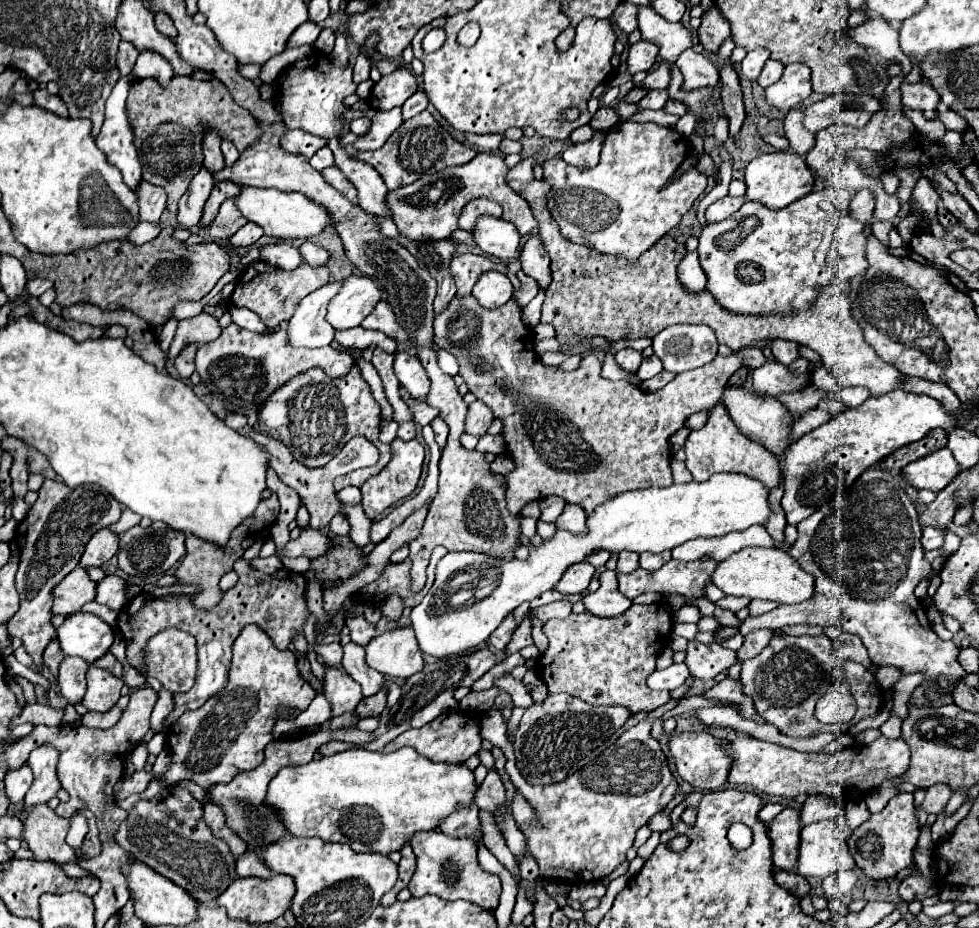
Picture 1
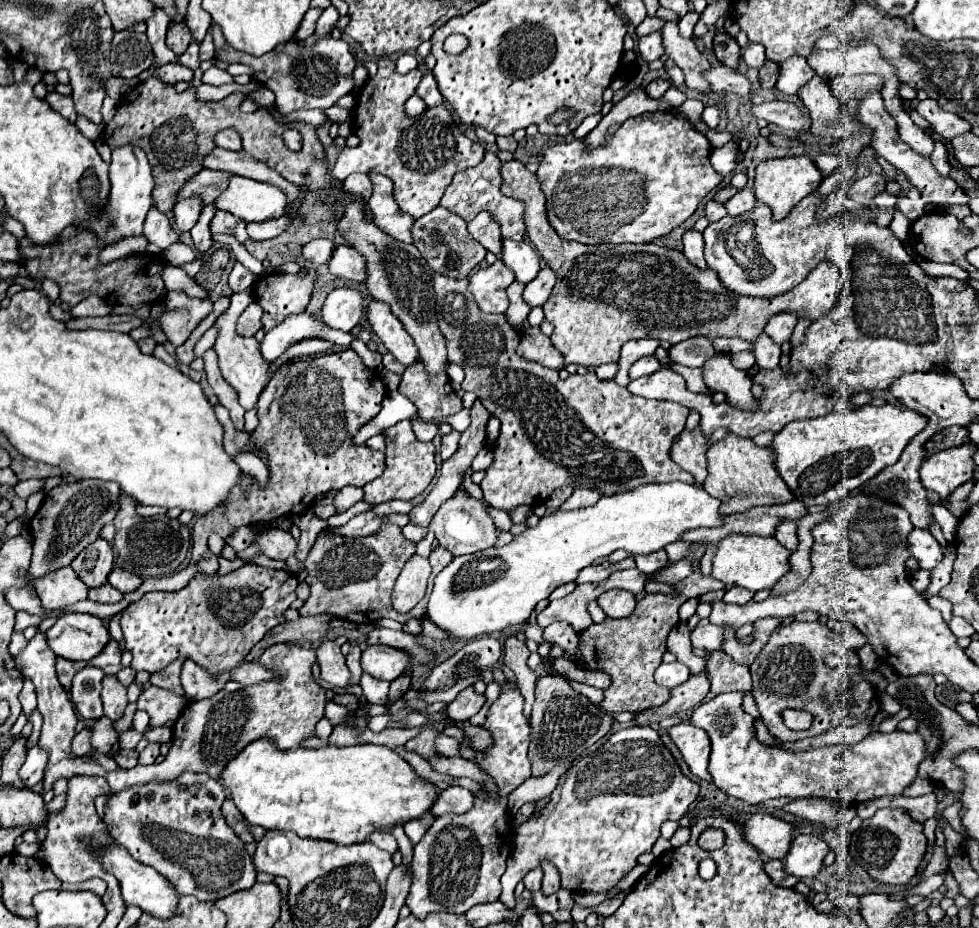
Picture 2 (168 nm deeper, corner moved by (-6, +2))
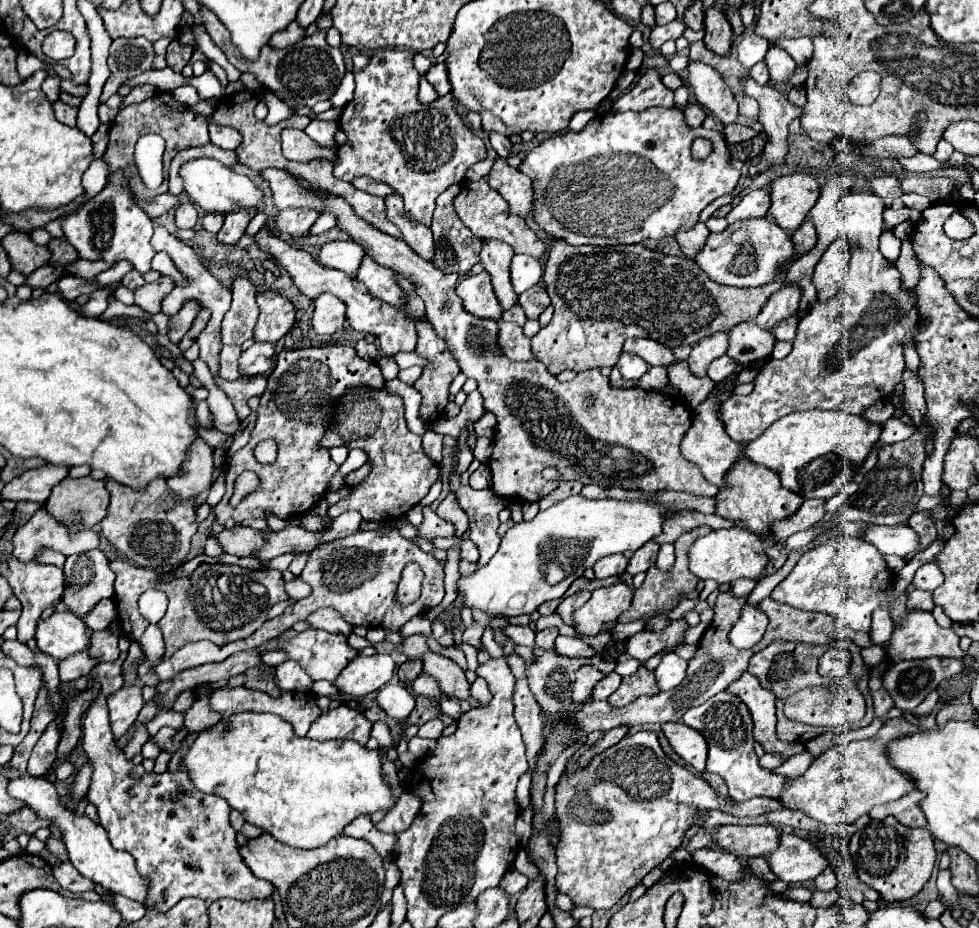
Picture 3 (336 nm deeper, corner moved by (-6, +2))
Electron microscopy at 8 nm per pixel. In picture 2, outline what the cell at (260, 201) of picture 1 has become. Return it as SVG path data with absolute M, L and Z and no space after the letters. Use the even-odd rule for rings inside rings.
M230 176L228 188L220 192L214 206L232 212L244 222L264 222L284 216L286 194L280 188L250 178Z

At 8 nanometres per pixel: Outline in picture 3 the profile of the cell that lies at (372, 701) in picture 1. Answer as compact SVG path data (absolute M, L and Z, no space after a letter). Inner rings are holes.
M412 658L412 660L406 660L406 662L398 668L398 678L400 678L402 684L410 684L420 672L422 672L422 660Z

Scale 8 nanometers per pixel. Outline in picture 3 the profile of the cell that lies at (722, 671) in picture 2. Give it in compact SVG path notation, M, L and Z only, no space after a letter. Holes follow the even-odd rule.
M744 672L726 690L736 694L748 706L754 720L754 738L764 746L766 752L780 752L784 756L794 756L804 750L804 744L798 744L798 742L788 744L776 738L776 714L774 714L776 698L772 692L764 690L758 684L756 676Z

